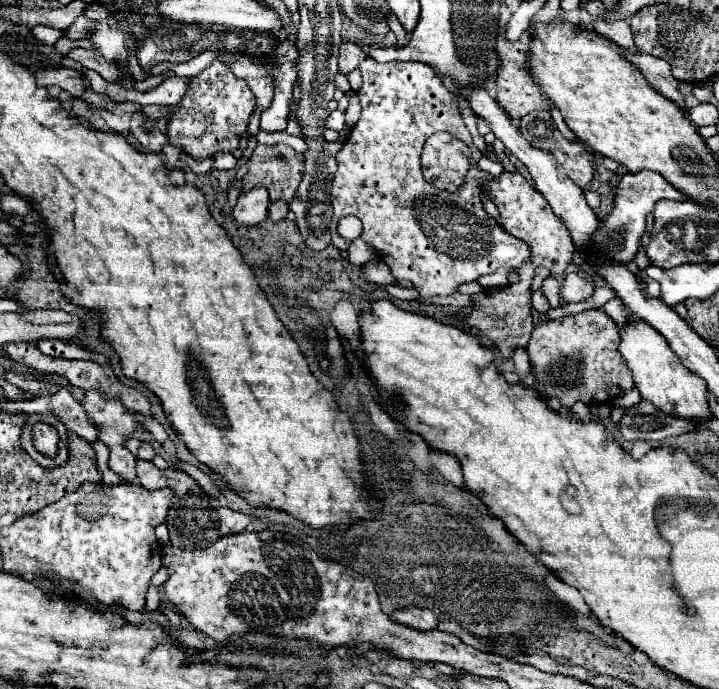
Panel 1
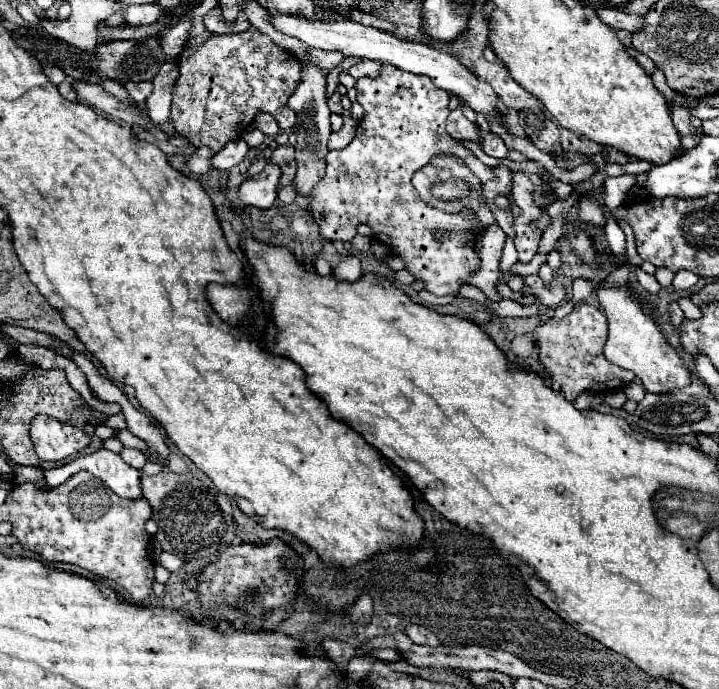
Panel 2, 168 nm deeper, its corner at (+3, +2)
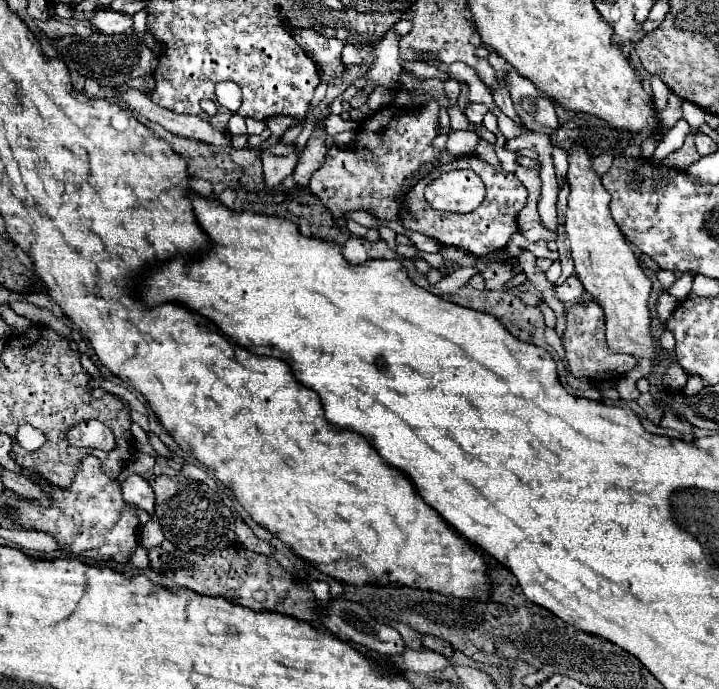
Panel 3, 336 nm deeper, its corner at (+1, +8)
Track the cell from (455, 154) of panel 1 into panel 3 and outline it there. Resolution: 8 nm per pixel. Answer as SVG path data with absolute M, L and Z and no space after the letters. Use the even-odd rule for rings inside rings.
M464 155L460 157L456 163L450 163L446 167L442 167L442 171L450 171L450 169L472 169L474 173L480 175L480 179L486 183L486 199L480 207L476 207L476 211L470 211L470 213L450 213L450 215L444 215L440 211L434 211L426 199L424 199L424 187L434 179L434 175L426 175L424 179L420 179L408 193L406 197L406 207L410 209L410 213L404 213L404 221L402 223L406 229L410 231L418 231L418 233L424 233L444 245L458 245L470 253L476 253L476 255L484 255L484 253L490 253L492 249L498 249L498 247L504 247L508 243L508 239L516 233L518 225L516 225L516 219L518 219L518 211L524 207L526 203L526 187L522 185L522 181L514 175L514 173L506 173L502 167L492 167L488 163L484 163L482 159L478 159L476 155Z

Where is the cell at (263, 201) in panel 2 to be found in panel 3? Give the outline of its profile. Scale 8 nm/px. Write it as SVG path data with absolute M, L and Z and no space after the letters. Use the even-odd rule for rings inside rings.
M274 145L260 151L264 163L264 183L268 189L280 185L296 167L298 153L290 145Z

